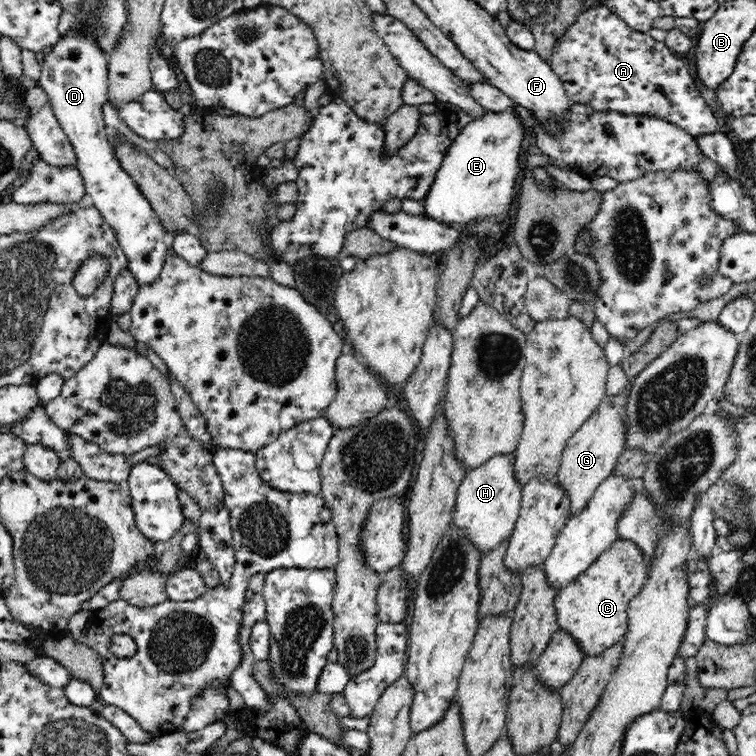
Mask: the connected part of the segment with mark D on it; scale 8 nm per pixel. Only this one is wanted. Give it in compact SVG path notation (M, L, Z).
M70 34L60 38L45 56L39 84L49 97L50 107L57 121L73 144L77 167L85 184L86 206L96 207L108 225L115 229L120 248L127 256L127 269L138 280L139 286L152 284L160 276L165 250L171 248L172 235L165 234L160 219L152 210L134 179L120 166L104 125L102 107L110 102L108 96L108 64L110 59L101 54L93 38Z

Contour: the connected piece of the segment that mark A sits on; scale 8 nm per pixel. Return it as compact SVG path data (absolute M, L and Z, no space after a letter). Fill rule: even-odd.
M598 5L595 8L580 13L578 15L578 20L574 20L572 24L565 29L564 36L560 36L560 40L556 40L556 44L554 44L554 48L552 48L552 58L550 58L548 62L554 69L556 75L558 75L558 78L562 81L562 85L564 85L569 101L572 103L581 102L584 105L593 106L596 110L615 110L620 113L654 114L656 117L663 117L664 120L679 125L680 128L683 128L688 134L691 134L695 138L700 135L710 135L714 131L719 130L714 111L706 103L706 100L700 94L700 91L698 91L696 81L694 81L694 78L690 75L690 70L688 70L685 57L672 52L664 41L655 40L650 37L649 33L647 34L632 30L632 28L628 26L628 23L625 23L624 20L618 17L618 15L612 14L612 11L608 10L606 5Z

